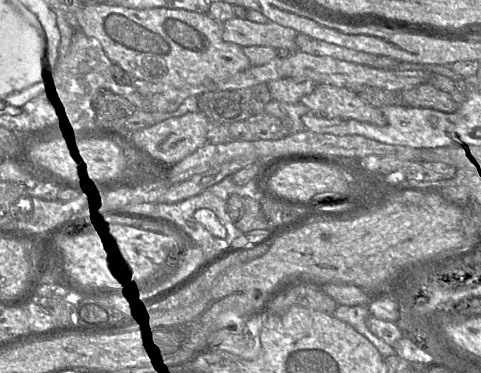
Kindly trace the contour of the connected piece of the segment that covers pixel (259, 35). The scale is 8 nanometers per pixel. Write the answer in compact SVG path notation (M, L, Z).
M233 17L222 23L222 39L241 48L266 46L294 52L297 50L295 44L297 35L295 30L271 21L261 24Z

